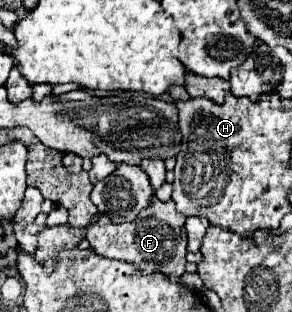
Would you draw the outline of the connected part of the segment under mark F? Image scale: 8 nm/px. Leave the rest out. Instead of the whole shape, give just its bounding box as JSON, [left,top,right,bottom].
[87,198,187,282]

